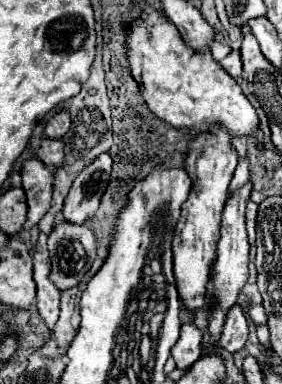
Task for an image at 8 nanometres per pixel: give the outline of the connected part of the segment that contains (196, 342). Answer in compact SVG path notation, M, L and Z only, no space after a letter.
M184 324L180 330L180 338L172 348L172 358L176 360L176 368L190 368L202 350L202 332L194 324Z

